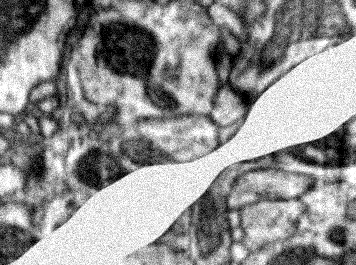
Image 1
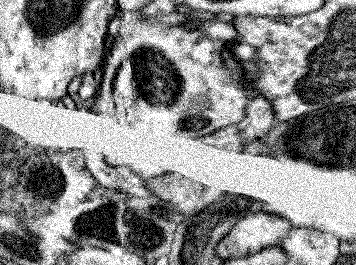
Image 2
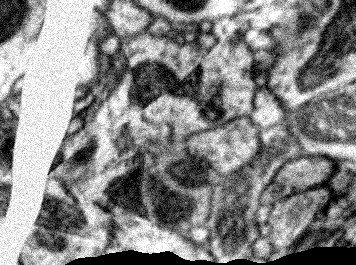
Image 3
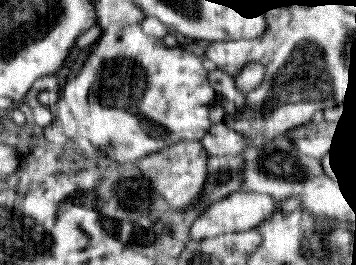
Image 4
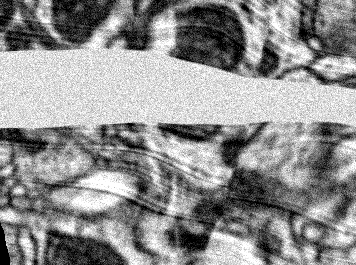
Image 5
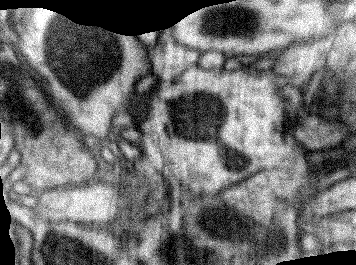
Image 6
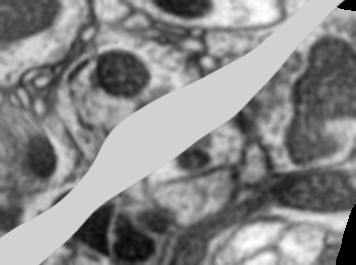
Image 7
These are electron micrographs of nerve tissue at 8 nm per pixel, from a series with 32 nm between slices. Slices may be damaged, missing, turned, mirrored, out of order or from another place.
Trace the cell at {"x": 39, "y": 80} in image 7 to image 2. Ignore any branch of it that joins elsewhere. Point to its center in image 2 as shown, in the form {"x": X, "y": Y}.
{"x": 88, "y": 89}

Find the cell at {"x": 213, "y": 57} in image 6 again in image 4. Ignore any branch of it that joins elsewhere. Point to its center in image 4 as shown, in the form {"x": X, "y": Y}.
{"x": 152, "y": 26}

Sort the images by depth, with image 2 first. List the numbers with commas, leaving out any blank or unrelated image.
2, 7, 3, 1, 4, 6, 5

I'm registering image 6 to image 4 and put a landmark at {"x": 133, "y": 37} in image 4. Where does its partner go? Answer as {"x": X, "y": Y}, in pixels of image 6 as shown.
{"x": 191, "y": 77}

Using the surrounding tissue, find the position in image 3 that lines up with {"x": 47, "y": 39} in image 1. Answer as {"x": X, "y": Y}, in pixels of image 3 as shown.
{"x": 29, "y": 39}

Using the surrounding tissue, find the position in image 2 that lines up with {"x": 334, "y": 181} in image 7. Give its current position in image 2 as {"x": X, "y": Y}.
{"x": 349, "y": 119}

